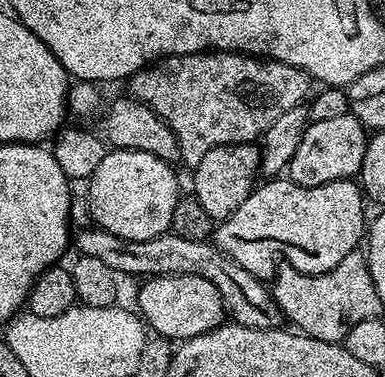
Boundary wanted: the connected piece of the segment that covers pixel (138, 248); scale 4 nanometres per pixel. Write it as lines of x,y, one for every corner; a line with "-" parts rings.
90,225
87,231
73,236
73,250
78,250
79,256
87,255
93,259
104,261
108,269
119,276
142,275
195,275
204,277
204,281
212,281
216,289
220,289
220,297
226,305
229,318
245,327
276,327
283,322
282,310
276,305
271,288
257,275
248,273
232,257
214,246
213,242
201,239
188,241
184,237
167,233
160,237
152,237
148,241
128,241
108,233
102,227

